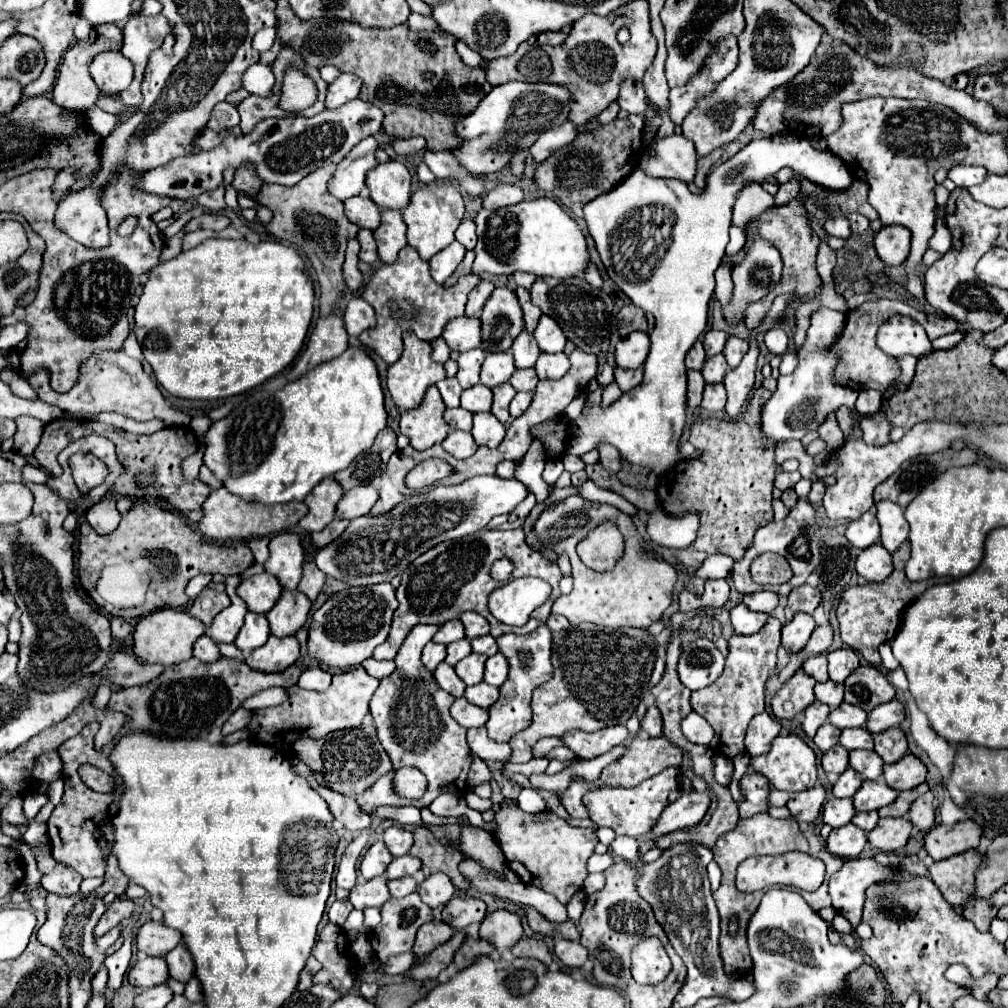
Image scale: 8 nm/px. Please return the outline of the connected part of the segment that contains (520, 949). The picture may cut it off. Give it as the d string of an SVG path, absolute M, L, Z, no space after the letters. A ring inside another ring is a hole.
M522 939L518 945L514 945L512 949L512 955L514 957L534 957L534 959L538 959L538 961L542 961L544 965L550 965L550 961L552 961L552 955L550 955L550 951L548 951L548 947L542 943L542 941L536 941L536 939Z

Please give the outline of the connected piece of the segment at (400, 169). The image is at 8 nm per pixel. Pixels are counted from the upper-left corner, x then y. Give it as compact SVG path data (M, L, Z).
M388 161L370 171L366 177L366 187L370 199L380 209L402 211L410 203L410 173L406 165L398 161Z

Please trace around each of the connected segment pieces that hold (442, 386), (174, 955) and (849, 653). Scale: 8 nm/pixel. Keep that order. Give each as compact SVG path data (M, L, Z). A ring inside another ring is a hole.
M452 377L452 379L442 379L440 383L436 383L436 387L438 387L438 391L440 391L440 395L442 395L442 399L444 399L444 403L446 403L448 409L460 405L462 387L460 387L460 383L456 381L456 377Z
M180 943L176 945L166 957L168 963L168 975L180 983L188 983L194 977L194 961L190 953L186 953L186 947Z
M836 649L828 653L828 673L836 683L844 683L858 665L858 655L852 649Z

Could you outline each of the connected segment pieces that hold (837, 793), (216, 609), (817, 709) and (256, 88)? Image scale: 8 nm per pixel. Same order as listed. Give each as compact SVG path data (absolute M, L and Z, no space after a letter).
M848 767L840 775L840 779L834 783L832 793L834 793L834 797L852 797L860 789L860 785L862 785L862 777L854 769Z
M204 589L194 601L192 601L192 607L190 607L190 615L200 619L206 627L210 627L212 619L230 605L230 597L226 593L220 593L216 589Z
M814 701L814 703L810 703L806 707L806 711L804 711L806 719L802 723L802 729L806 731L808 737L814 737L816 729L828 719L828 713L830 713L830 707L824 705L824 703L820 703L820 701Z
M262 63L250 65L248 73L244 75L244 89L252 95L260 95L260 97L270 95L274 83L276 83L276 79L274 79L272 69Z

